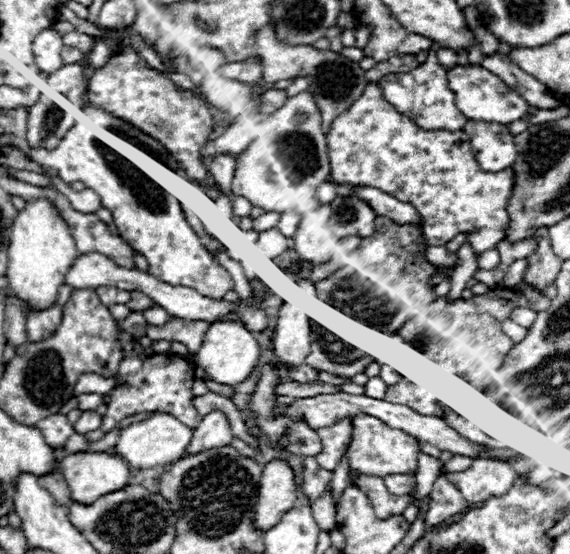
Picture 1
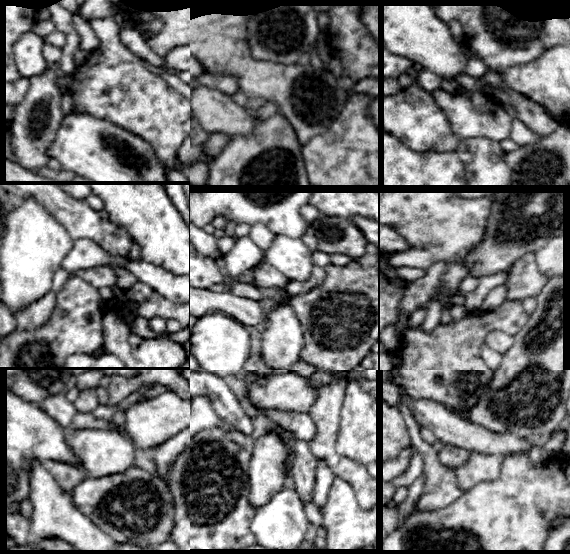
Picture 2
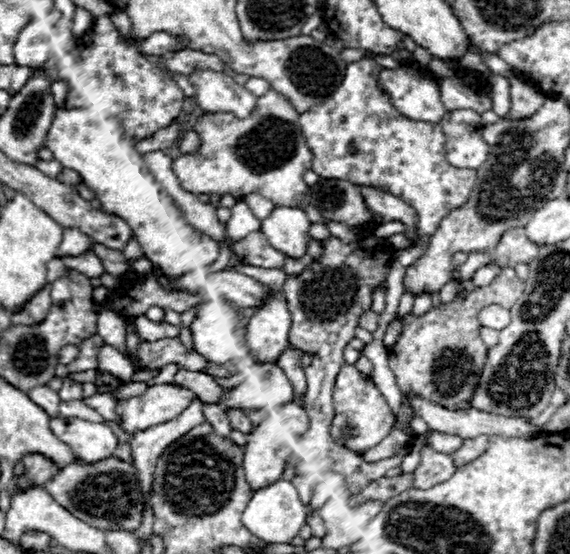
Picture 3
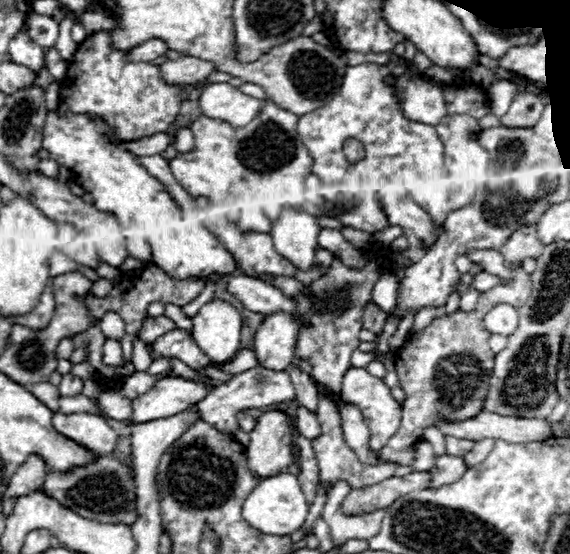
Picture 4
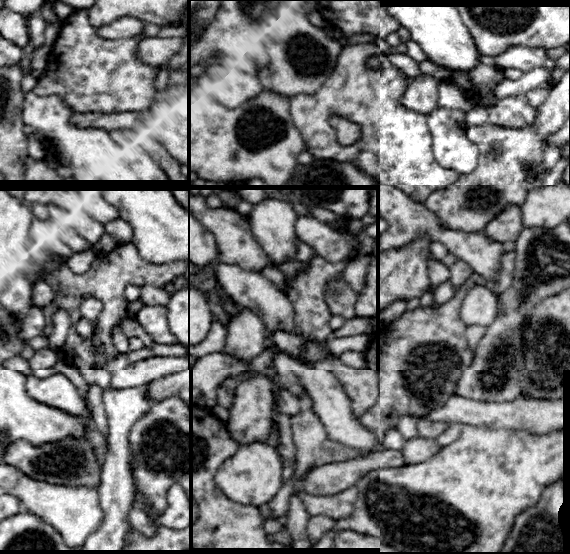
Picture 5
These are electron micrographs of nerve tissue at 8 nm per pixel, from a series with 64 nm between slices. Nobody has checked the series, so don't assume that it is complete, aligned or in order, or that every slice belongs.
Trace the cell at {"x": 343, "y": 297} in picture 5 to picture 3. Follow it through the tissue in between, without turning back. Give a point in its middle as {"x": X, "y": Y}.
{"x": 370, "y": 321}

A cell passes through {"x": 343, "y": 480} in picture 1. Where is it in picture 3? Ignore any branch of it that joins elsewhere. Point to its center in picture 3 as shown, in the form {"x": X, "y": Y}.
{"x": 320, "y": 497}

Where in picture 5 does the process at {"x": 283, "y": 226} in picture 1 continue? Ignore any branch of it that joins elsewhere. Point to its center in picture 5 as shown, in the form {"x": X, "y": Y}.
{"x": 253, "y": 194}

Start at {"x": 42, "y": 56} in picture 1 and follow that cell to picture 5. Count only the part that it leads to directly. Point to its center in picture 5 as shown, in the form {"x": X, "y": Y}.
{"x": 12, "y": 26}

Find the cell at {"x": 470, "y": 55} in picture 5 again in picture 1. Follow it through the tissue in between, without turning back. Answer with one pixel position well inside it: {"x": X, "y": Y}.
{"x": 421, "y": 3}

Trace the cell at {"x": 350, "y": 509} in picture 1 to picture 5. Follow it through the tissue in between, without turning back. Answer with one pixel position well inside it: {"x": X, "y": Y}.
{"x": 339, "y": 506}

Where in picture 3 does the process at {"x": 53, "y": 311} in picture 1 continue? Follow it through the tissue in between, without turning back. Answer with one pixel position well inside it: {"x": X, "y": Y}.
{"x": 34, "y": 313}

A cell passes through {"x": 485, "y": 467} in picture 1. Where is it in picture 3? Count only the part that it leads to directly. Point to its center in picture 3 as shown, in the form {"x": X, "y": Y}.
{"x": 473, "y": 448}

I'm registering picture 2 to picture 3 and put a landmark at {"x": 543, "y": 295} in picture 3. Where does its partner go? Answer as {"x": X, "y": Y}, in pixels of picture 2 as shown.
{"x": 550, "y": 320}

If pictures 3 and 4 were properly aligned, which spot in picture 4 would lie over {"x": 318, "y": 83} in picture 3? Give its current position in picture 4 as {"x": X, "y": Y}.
{"x": 317, "y": 87}

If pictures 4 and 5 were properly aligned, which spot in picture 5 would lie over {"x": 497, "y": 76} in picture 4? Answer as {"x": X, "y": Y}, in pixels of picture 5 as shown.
{"x": 488, "y": 70}

